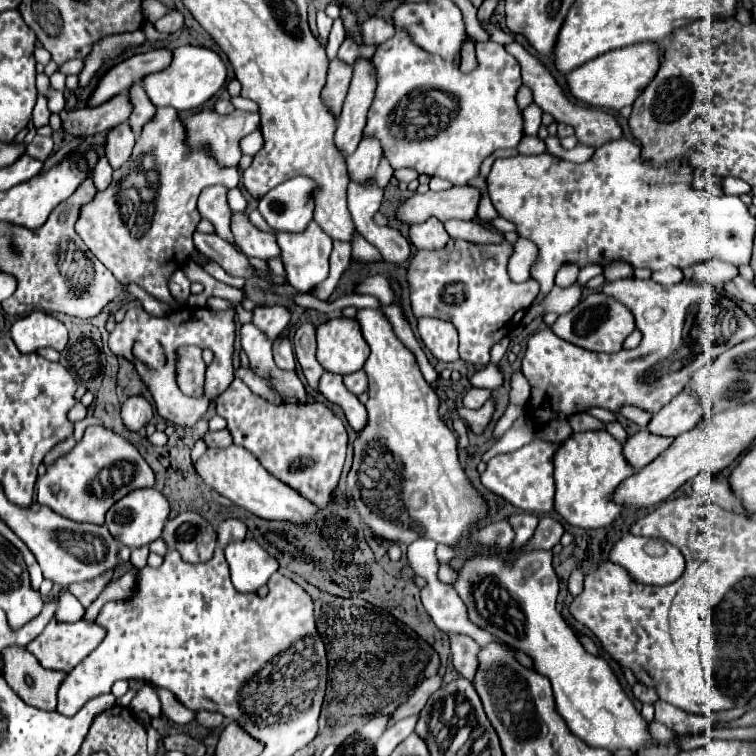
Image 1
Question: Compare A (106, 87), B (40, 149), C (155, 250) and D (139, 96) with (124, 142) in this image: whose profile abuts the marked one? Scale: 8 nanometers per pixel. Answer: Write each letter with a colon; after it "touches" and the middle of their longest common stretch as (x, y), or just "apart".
A: apart
B: apart
C: touches (129, 157)
D: touches (131, 129)

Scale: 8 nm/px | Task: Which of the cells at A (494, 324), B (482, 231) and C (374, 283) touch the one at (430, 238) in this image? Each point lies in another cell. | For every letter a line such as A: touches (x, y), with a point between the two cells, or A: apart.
A: touches (434, 249)
B: touches (446, 231)
C: apart

